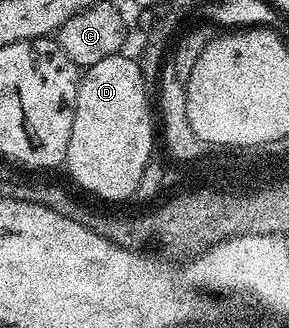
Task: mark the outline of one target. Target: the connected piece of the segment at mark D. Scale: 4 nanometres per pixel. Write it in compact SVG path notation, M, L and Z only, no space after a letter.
M119 53L112 57L104 57L104 61L96 61L96 65L85 68L81 72L78 84L78 96L74 106L74 120L72 121L72 137L68 141L68 153L64 164L65 170L70 170L70 175L86 191L91 191L94 195L99 195L102 199L126 199L131 194L137 192L142 175L151 166L150 154L154 151L154 139L156 143L156 119L152 114L152 99L144 85L142 76L142 65L137 58L129 59L126 53Z

